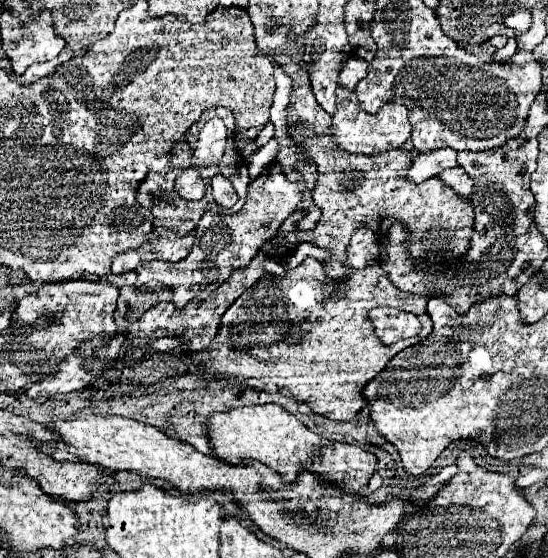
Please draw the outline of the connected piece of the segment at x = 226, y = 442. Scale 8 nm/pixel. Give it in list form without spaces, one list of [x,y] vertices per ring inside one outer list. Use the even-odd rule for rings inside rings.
[[[275,404],[243,406],[211,414],[209,420],[205,420],[205,428],[217,458],[229,464],[239,464],[243,458],[255,458],[271,470],[283,474],[287,482],[291,482],[291,478],[295,478],[299,472],[307,470],[333,484],[367,484],[377,464],[375,454],[365,452],[359,446],[321,440],[293,414]]]

